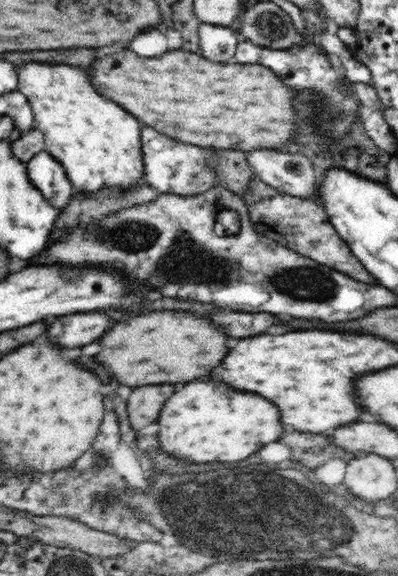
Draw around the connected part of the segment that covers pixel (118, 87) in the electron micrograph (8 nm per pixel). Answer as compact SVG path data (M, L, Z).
M120 50L120 52L110 52L110 54L104 54L100 60L96 60L94 62L94 66L88 70L89 81L93 86L93 89L102 96L108 97L110 100L113 100L116 104L119 104L124 110L128 111L132 116L135 116L143 125L150 126L156 129L158 132L165 134L166 136L172 137L174 139L178 139L180 142L185 142L188 144L193 144L194 146L199 146L205 149L213 149L213 150L236 150L240 148L242 151L250 152L250 149L253 151L254 149L274 149L280 150L280 148L276 148L278 144L286 144L290 138L292 138L292 130L294 130L294 122L296 122L296 118L294 118L294 112L290 110L292 108L292 92L278 80L278 76L272 72L272 70L268 70L266 66L250 66L250 64L228 64L228 63L220 63L214 64L214 62L210 62L202 56L198 56L198 54L192 54L192 52L184 52L184 50L172 50L172 52L166 52L164 56L160 56L160 58L140 58L140 56L136 56L134 52L130 52L130 50Z

